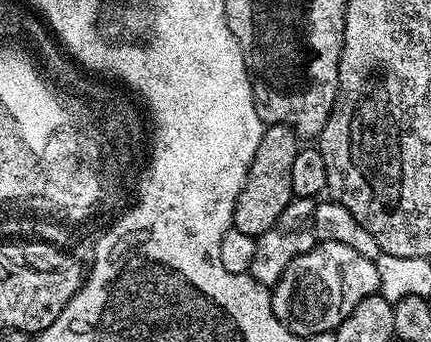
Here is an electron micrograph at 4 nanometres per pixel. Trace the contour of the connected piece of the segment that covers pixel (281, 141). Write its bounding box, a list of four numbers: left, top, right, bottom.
[233,123,298,237]

